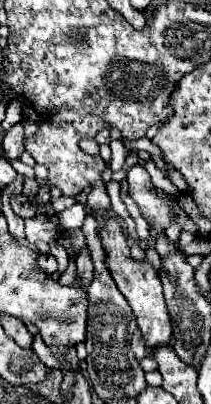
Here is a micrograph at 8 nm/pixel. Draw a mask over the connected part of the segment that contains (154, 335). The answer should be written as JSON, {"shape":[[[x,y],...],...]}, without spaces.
{"shape":[[[101,217],[99,219],[101,229],[101,241],[103,241],[103,249],[105,249],[105,265],[113,277],[113,281],[117,283],[119,291],[125,295],[125,299],[129,301],[129,305],[133,307],[133,313],[137,317],[137,325],[147,341],[147,347],[155,347],[161,343],[169,343],[171,341],[171,319],[165,307],[165,299],[163,299],[163,289],[161,289],[161,281],[157,275],[157,269],[145,261],[145,259],[133,259],[129,245],[127,245],[127,233],[123,231],[123,225],[113,219],[113,217]]]}

